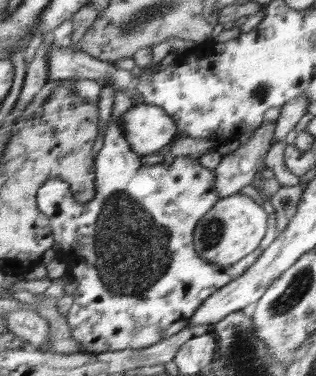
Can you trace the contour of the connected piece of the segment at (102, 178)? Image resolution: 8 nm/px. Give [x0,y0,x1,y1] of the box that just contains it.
[37,117,279,353]

